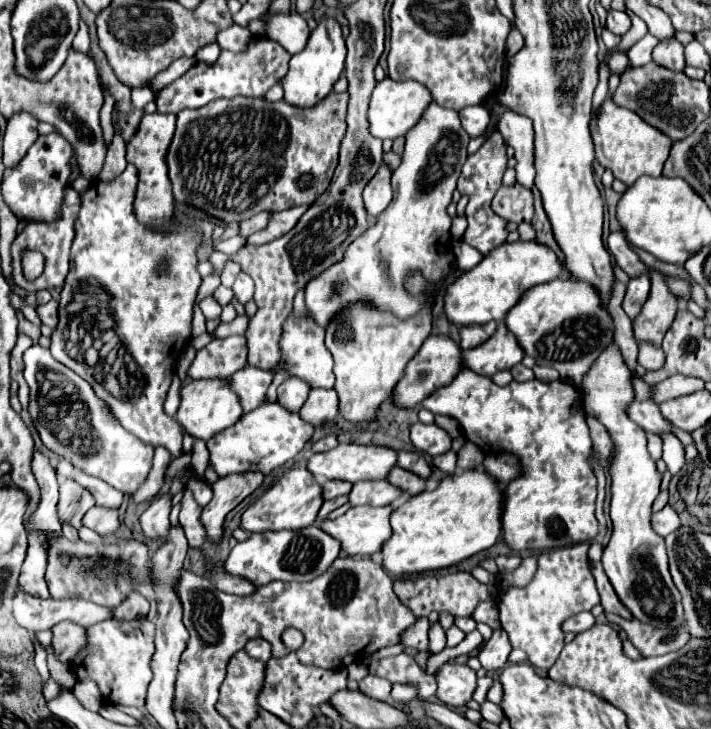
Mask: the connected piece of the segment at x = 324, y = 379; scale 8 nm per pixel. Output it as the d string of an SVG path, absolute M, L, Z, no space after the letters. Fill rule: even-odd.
M291 312L289 318L285 320L285 324L283 324L283 336L279 340L281 360L275 366L273 374L279 372L279 370L286 370L288 376L295 376L295 378L301 376L311 388L332 389L335 383L333 357L331 352L327 352L327 346L325 346L323 340L325 340L325 330L319 328L319 324L315 324L311 320L311 312L305 312L301 316L297 316L295 312Z

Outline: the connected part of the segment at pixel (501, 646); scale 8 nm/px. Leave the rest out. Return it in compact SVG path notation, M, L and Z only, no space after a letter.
M503 628L495 630L491 640L485 644L485 648L479 652L479 660L481 660L481 666L489 672L493 670L501 670L503 664L507 664L507 658L511 654L511 642L507 640L507 632L503 632Z

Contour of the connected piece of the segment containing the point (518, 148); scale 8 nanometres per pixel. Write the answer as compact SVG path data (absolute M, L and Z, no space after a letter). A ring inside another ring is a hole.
M509 108L501 114L497 130L509 146L515 148L517 158L517 182L525 188L533 188L535 166L533 166L533 126L527 116L519 116Z

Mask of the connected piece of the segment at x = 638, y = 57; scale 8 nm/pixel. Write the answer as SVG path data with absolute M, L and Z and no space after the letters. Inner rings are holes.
M645 34L637 44L631 46L631 50L627 52L629 56L629 64L631 66L643 66L643 64L649 64L651 62L651 52L655 48L659 40L655 40L655 36L651 34Z

